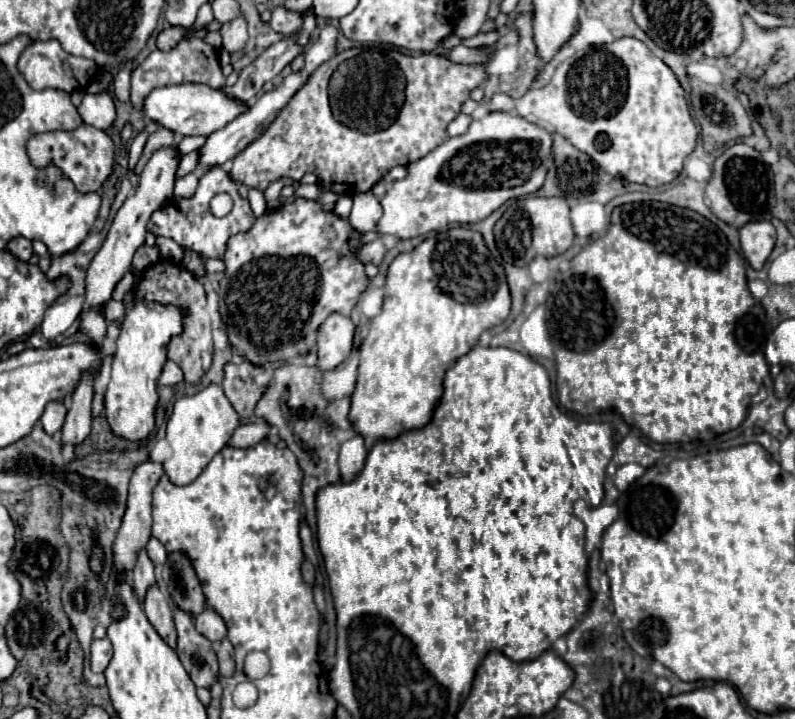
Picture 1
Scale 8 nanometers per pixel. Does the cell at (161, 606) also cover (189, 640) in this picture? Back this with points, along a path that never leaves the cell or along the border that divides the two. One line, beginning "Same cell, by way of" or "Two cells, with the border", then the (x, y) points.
Two cells, with the border (173, 608), (174, 621), (176, 631), (178, 634), (178, 642), (176, 649)

